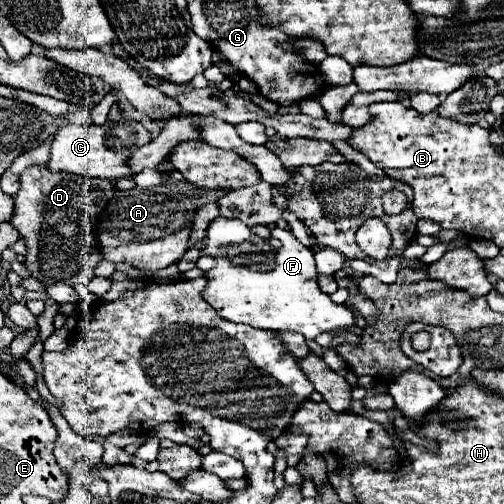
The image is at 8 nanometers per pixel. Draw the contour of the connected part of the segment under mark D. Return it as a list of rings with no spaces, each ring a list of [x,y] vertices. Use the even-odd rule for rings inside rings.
[[[32,165],[20,175],[20,191],[14,201],[14,215],[10,223],[26,239],[26,269],[42,281],[52,285],[56,281],[70,281],[84,269],[96,269],[104,255],[94,247],[90,253],[84,249],[94,243],[94,227],[102,215],[102,207],[114,195],[114,181],[86,179],[82,175],[52,173],[46,165]],[[92,217],[92,219],[80,219]]]

